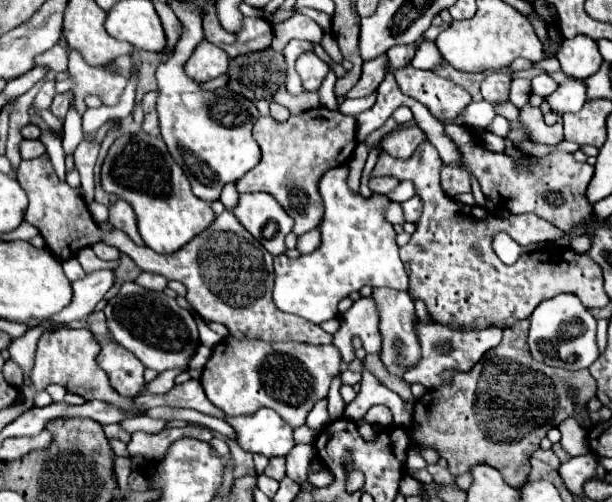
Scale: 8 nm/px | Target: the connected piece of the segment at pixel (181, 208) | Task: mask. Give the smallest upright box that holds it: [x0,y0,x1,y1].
[101,130,215,254]

